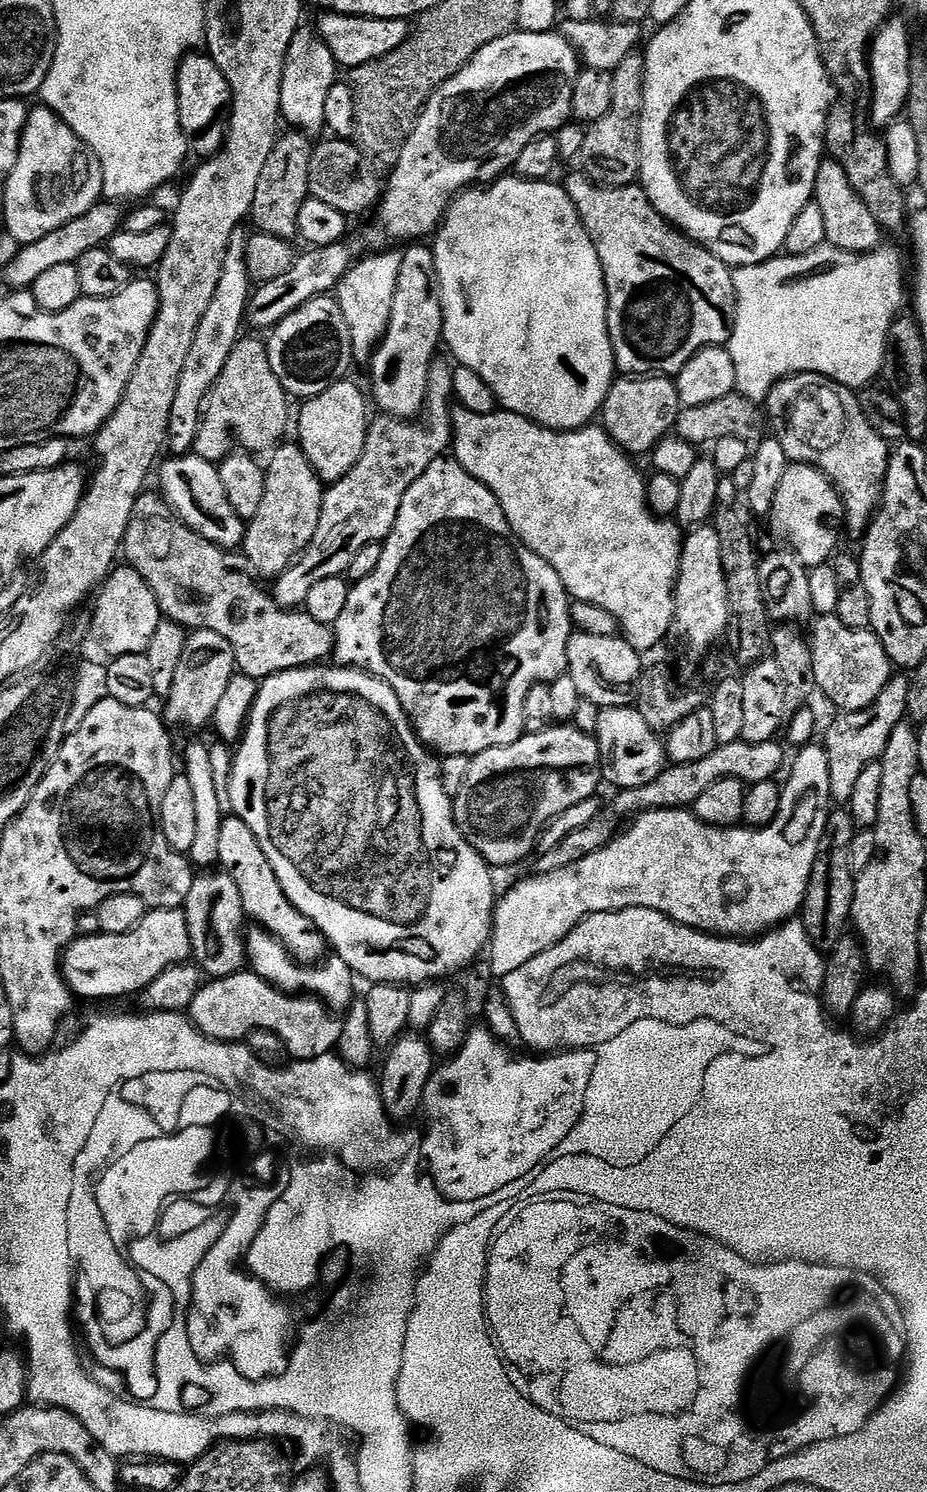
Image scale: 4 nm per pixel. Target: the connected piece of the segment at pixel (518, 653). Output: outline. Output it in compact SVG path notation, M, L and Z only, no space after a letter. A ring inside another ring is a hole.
M455 458L435 460L426 474L422 474L422 478L418 478L418 482L414 482L414 486L406 490L396 524L387 540L383 541L383 546L382 558L376 568L367 576L359 577L355 581L357 584L351 585L346 606L340 617L334 621L335 659L340 659L337 661L341 665L367 670L372 675L387 680L404 703L404 709L409 714L417 736L441 757L471 758L491 748L518 742L526 732L524 707L530 690L535 684L557 680L568 672L568 643L574 634L574 625L568 591L554 566L547 564L539 554L521 542L510 526L496 495L480 480L475 480Z

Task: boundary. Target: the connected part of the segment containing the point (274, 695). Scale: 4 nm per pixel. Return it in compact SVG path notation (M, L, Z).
M300 668L282 671L268 676L257 687L257 696L250 709L244 726L241 742L237 745L238 752L232 766L232 776L226 790L226 798L230 800L233 815L252 827L253 831L263 831L269 820L268 790L270 780L269 764L269 726L272 723L274 709L284 700L289 701L295 696L312 692L316 688L292 688L292 684L284 684L284 680L292 680L292 676L300 676Z

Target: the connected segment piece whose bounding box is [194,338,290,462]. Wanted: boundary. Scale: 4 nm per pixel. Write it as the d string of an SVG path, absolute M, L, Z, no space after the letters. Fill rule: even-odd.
M239 339L234 346L233 352L229 356L229 360L225 364L225 368L221 372L221 376L217 378L213 385L210 391L210 399L206 404L208 412L210 410L212 412L224 413L222 413L221 416L214 417L213 420L207 421L207 419L205 419L203 423L199 425L199 429L194 436L194 440L196 440L194 452L197 456L201 456L201 458L208 461L219 462L224 459L226 452L225 449L220 449L220 440L216 437L215 428L232 428L233 434L248 447L245 449L256 450L252 448L268 447L268 449L271 449L273 445L281 439L279 436L288 428L288 403L290 403L290 397L288 393L284 391L282 382L272 369L265 341L263 339Z

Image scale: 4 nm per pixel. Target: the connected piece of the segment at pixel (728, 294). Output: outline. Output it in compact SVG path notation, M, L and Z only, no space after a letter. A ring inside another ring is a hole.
M572 172L568 176L566 191L574 202L584 228L592 236L594 246L600 255L604 267L604 281L608 287L608 330L612 333L612 351L616 354L616 366L624 374L678 374L694 358L701 348L727 345L732 339L732 326L736 318L736 287L732 281L733 269L714 253L708 251L703 244L697 244L685 233L677 230L660 215L648 193L640 186L605 186L603 183L591 184L580 172Z

